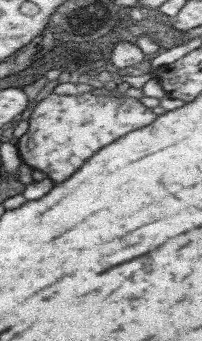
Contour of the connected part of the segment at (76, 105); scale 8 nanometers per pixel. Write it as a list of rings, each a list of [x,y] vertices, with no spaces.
[[[93,90],[78,96],[58,96],[51,93],[38,104],[39,106],[33,110],[33,114],[28,120],[29,130],[18,138],[16,147],[23,162],[45,172],[54,182],[67,180],[69,174],[73,174],[97,150],[101,150],[104,146],[111,144],[129,132],[149,126],[149,124],[153,124],[153,120],[157,120],[157,115],[151,111],[151,108],[143,105],[141,101],[115,94],[115,92],[112,92],[110,96],[95,96]]]

